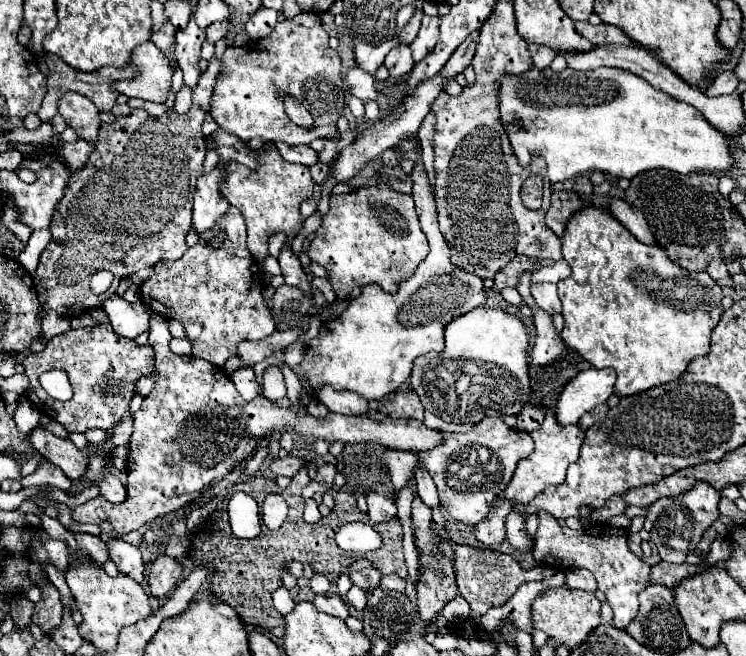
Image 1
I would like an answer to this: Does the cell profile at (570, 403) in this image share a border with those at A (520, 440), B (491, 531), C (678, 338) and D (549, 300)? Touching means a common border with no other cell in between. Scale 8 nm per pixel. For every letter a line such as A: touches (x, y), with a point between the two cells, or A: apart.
A: apart
B: apart
C: touches (608, 367)
D: apart

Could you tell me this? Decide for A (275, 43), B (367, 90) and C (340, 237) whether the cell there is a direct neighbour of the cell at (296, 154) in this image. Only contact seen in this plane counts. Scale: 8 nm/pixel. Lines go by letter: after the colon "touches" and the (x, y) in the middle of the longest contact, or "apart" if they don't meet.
A: touches (289, 143)
B: apart
C: apart

